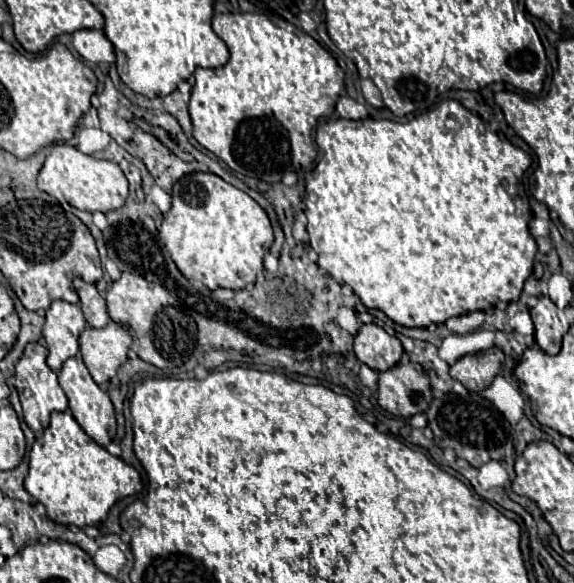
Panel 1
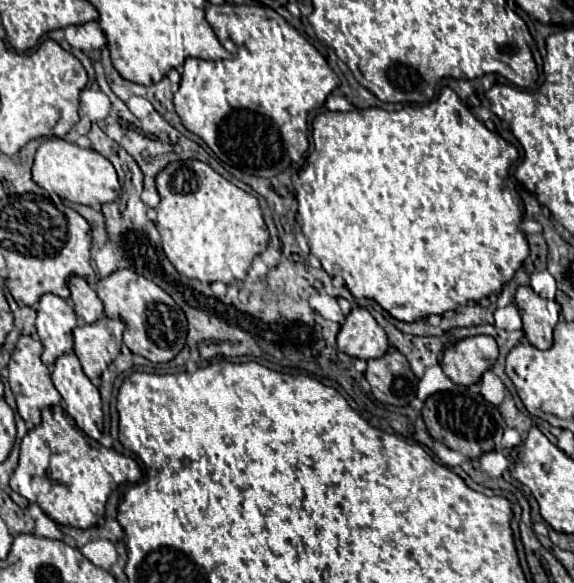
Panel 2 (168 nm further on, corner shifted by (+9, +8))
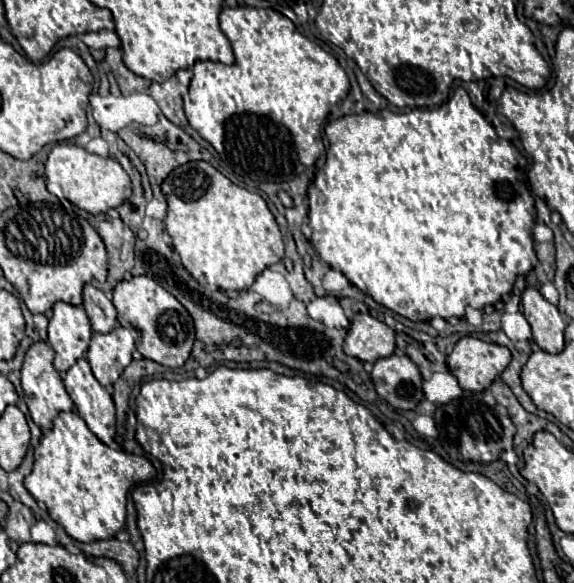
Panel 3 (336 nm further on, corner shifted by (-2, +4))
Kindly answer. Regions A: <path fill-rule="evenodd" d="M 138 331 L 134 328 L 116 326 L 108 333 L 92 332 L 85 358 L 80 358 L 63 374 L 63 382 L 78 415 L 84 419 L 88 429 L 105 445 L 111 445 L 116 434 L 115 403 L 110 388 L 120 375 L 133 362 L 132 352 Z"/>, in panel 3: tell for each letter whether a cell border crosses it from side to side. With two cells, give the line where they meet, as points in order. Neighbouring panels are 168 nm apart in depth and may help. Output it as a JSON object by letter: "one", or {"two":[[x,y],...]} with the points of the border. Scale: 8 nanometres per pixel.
{"A":{"two":[[85,357],[93,376],[109,389]]}}

